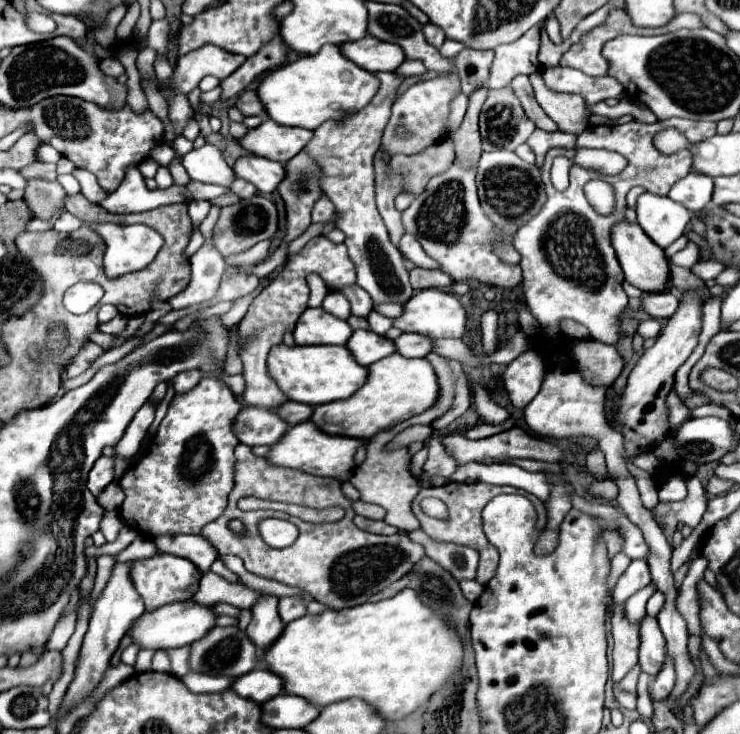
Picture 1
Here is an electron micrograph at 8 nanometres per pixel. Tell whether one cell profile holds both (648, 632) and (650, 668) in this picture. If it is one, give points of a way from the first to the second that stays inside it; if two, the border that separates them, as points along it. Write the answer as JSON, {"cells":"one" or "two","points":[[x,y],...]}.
{"cells":"one","points":[[647,665]]}

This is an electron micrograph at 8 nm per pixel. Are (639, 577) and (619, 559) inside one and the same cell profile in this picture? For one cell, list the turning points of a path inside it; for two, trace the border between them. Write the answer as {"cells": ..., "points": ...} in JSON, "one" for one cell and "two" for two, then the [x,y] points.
{"cells":"two","points":[[613,588],[621,574],[631,564],[632,559]]}

